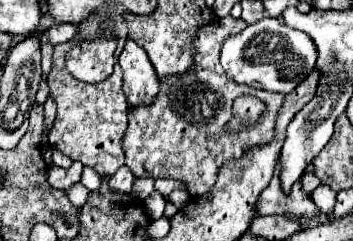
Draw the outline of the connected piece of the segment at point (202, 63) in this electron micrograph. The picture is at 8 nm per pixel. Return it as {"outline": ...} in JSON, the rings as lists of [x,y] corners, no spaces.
{"outline":[[[227,16],[227,18],[215,18],[211,24],[201,28],[199,34],[195,36],[195,48],[197,48],[195,56],[197,58],[195,58],[195,64],[193,64],[191,72],[183,74],[183,76],[163,78],[161,80],[159,98],[155,98],[155,102],[151,106],[139,106],[139,108],[131,108],[129,110],[129,126],[127,126],[127,132],[123,136],[123,150],[125,150],[125,164],[129,166],[129,170],[137,178],[139,178],[139,170],[141,170],[143,176],[149,176],[149,178],[181,180],[181,182],[187,184],[191,196],[205,196],[215,186],[219,168],[225,162],[243,158],[253,146],[265,146],[265,144],[269,144],[273,140],[273,136],[275,136],[275,118],[277,118],[279,106],[283,104],[285,96],[277,94],[277,92],[255,90],[255,88],[247,88],[247,92],[253,94],[253,96],[259,96],[261,100],[267,102],[267,114],[249,132],[239,132],[235,136],[223,134],[223,126],[229,120],[229,108],[231,108],[233,100],[239,94],[245,94],[245,86],[243,84],[235,84],[235,82],[231,82],[225,76],[225,72],[221,68],[221,62],[219,62],[221,44],[231,34],[239,34],[245,26],[247,24],[243,20],[235,20],[235,18]]]}

